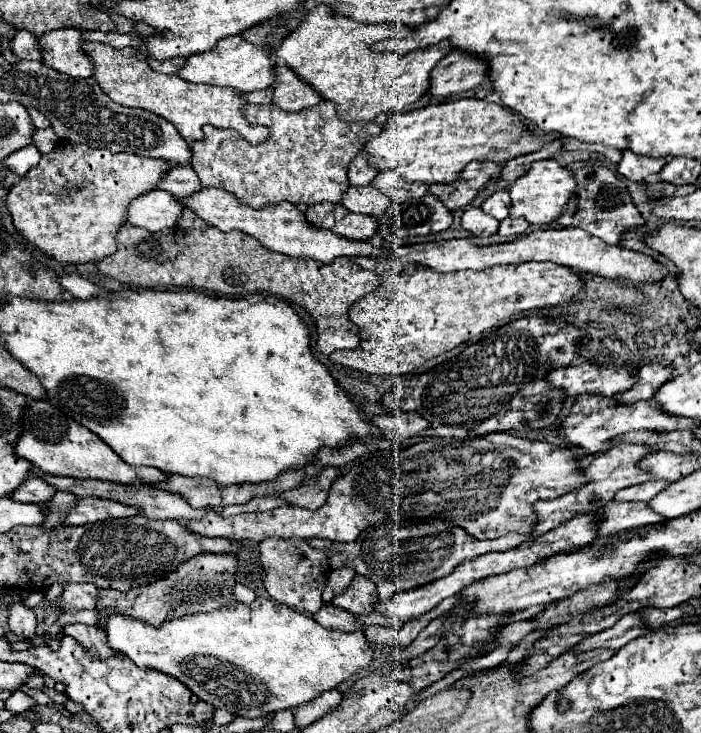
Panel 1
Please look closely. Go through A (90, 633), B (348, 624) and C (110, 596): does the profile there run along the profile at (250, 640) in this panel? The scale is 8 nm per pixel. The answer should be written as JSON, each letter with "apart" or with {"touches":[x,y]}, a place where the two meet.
{"A":{"touches":[106,642]},"B":{"touches":[334,629]},"C":{"touches":[173,615]}}

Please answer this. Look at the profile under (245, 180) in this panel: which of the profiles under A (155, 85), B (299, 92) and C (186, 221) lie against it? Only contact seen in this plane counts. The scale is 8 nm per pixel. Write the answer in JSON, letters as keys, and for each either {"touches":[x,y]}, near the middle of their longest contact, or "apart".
{"A":{"touches":[236,130]},"B":{"touches":[298,110]},"C":"apart"}

